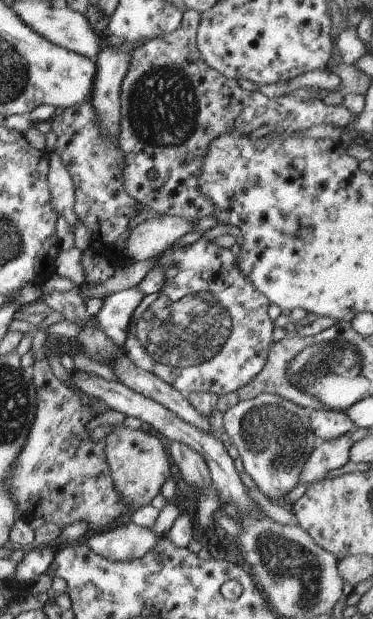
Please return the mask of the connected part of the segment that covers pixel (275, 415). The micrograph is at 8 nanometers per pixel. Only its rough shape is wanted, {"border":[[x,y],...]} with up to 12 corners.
{"border":[[240,401],[221,431],[270,501],[296,487],[316,447],[302,407]]}

